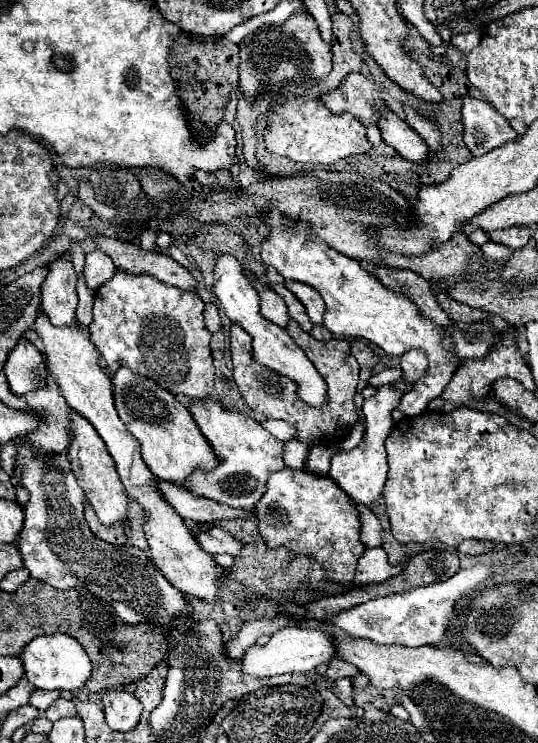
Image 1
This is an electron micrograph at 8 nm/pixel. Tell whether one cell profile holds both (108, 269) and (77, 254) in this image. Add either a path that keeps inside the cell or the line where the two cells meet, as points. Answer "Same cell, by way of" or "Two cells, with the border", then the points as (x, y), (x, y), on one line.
Two cells, with the border (83, 275), (86, 254)

